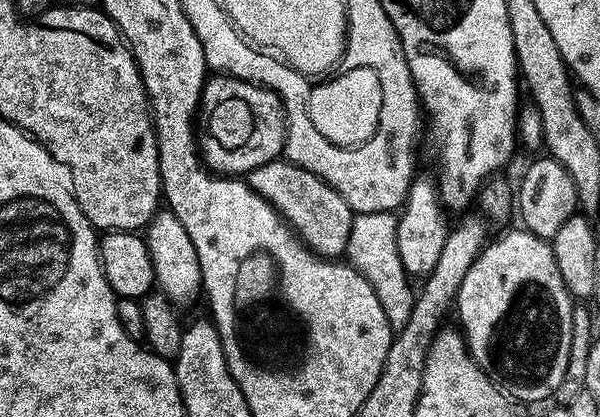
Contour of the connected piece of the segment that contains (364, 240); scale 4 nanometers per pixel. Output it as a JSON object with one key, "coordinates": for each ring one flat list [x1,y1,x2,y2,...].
{"coordinates":[[361,212,351,217,351,230,346,259,351,267,373,286,373,294,377,294,377,302,381,302,381,310,385,310,385,318,389,318,389,326,393,330,401,329,409,316,413,314,413,306,417,295,411,289,412,277,407,275,405,266,401,266,401,254,397,248,397,226,399,217,395,212]]}

